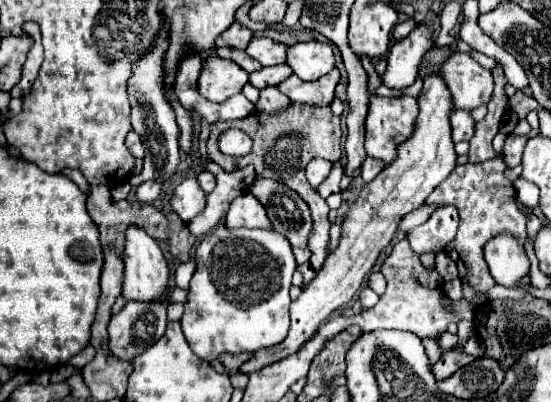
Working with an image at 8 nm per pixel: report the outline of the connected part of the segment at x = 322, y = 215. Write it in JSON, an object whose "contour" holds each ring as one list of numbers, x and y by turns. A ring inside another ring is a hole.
{"contour":[[292,104,286,110,278,110,278,112,270,112,270,114,266,114,266,112,254,112,254,114,246,116,246,118,242,118,242,120,216,122,216,124,210,126,208,158,212,162,220,164,226,172,232,172,234,166,236,168,240,168,240,166,244,168,244,166,252,164,258,176,284,182,288,188,296,190,306,200,306,204,310,206,312,216,314,216,314,230,312,230,310,240,308,240,312,256,310,256,310,260,306,264,298,266,298,270,304,276,304,284,308,284,318,274,318,270,322,268,322,264,326,260,328,232,330,232,330,226,332,226,332,222,328,220,330,208,328,208,326,200,308,184,304,168,316,156,321,156,321,158,329,160,332,163,335,162,335,154,340,154,341,151,342,134,340,116,334,116,332,110,330,110,330,106,316,108,316,106,308,106,308,104],[228,128,240,128,246,134,250,134,250,138,254,140,254,146,252,146,250,154,246,154,244,158,236,158,234,160,234,156,226,156,226,154,222,154,216,148,218,136,224,130,228,130]]}

